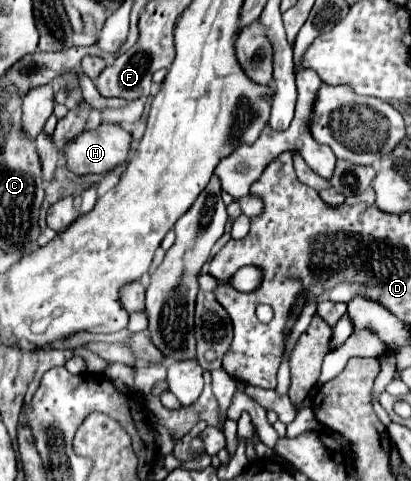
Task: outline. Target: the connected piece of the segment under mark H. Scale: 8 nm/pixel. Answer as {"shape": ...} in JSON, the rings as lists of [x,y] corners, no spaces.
{"shape":[[[100,124],[94,130],[78,134],[66,148],[66,158],[68,158],[68,168],[74,174],[108,174],[116,166],[124,164],[128,158],[128,152],[132,148],[132,134],[120,128],[118,124]]]}

